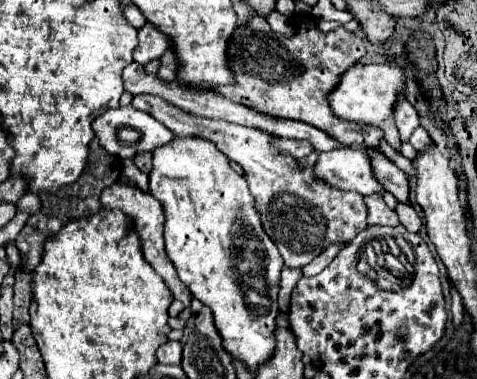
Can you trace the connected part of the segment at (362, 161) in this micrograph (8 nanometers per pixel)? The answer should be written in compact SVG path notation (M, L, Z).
M340 147L320 153L314 165L314 177L342 191L358 191L360 195L384 193L382 185L374 179L370 159L362 153L362 149Z

